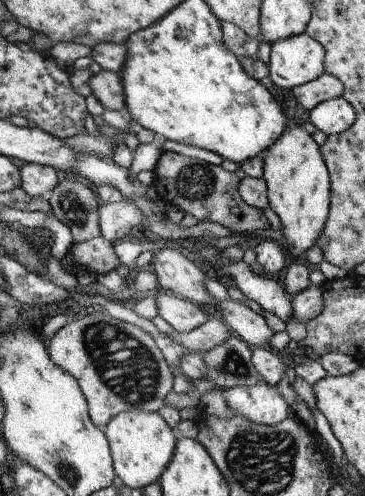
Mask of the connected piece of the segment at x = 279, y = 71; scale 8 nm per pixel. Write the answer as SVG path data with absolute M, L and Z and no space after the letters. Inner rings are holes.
M306 32L271 44L269 76L278 88L292 90L325 73L324 47Z

